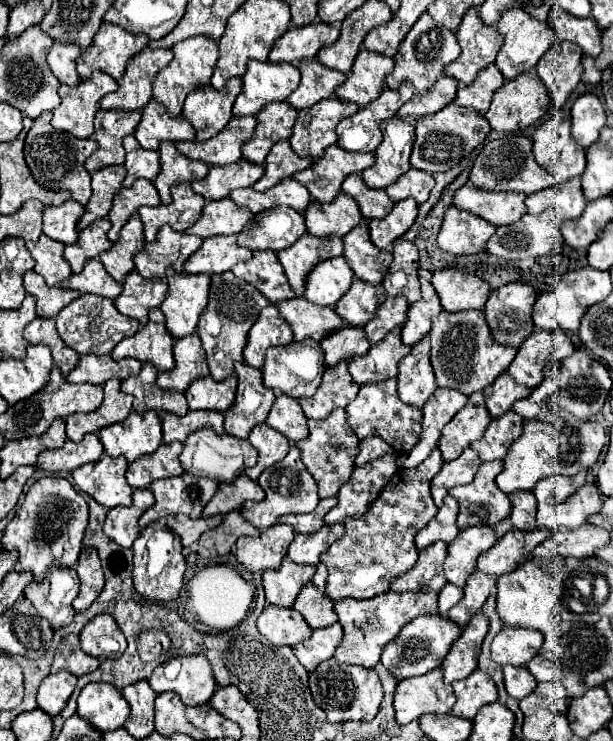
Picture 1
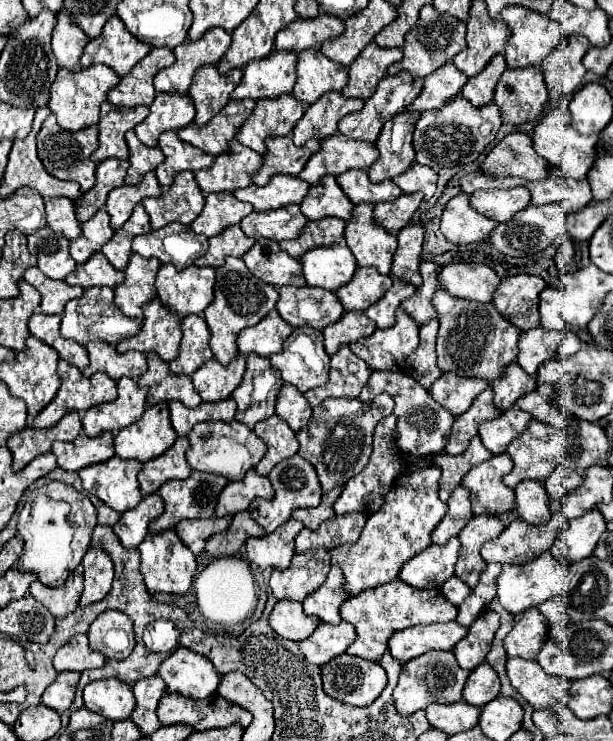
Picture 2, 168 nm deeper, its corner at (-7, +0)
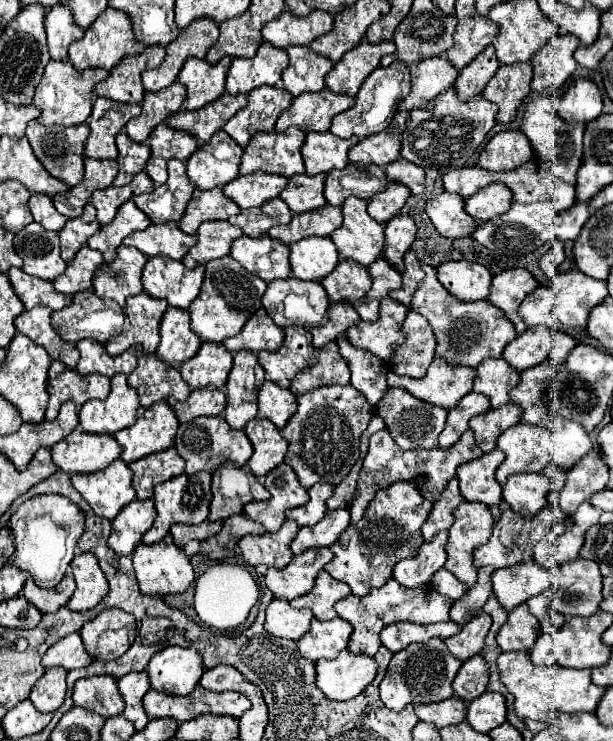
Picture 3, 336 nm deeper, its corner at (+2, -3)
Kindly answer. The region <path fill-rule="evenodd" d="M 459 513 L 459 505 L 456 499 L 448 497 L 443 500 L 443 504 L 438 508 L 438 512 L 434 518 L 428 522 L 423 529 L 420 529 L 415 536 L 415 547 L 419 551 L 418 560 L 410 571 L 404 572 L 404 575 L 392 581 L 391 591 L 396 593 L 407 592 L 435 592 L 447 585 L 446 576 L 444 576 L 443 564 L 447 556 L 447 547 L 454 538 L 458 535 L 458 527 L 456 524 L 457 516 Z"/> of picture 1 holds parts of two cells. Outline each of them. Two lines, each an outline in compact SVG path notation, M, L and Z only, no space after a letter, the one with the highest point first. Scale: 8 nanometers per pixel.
M452 497L444 499L434 518L416 533L416 549L420 551L432 543L436 543L436 541L444 541L446 544L450 544L459 532L456 524L458 513L459 505L456 499L452 499Z
M436 541L429 547L421 549L414 567L392 581L391 591L396 593L419 591L438 593L442 590L447 585L443 571L447 547L446 542Z

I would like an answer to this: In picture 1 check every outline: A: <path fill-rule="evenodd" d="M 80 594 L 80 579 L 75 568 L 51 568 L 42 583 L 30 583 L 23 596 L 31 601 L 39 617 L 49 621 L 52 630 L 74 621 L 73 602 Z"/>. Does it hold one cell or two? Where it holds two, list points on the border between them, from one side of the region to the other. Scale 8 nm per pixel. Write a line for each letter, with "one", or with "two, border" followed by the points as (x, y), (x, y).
A: one

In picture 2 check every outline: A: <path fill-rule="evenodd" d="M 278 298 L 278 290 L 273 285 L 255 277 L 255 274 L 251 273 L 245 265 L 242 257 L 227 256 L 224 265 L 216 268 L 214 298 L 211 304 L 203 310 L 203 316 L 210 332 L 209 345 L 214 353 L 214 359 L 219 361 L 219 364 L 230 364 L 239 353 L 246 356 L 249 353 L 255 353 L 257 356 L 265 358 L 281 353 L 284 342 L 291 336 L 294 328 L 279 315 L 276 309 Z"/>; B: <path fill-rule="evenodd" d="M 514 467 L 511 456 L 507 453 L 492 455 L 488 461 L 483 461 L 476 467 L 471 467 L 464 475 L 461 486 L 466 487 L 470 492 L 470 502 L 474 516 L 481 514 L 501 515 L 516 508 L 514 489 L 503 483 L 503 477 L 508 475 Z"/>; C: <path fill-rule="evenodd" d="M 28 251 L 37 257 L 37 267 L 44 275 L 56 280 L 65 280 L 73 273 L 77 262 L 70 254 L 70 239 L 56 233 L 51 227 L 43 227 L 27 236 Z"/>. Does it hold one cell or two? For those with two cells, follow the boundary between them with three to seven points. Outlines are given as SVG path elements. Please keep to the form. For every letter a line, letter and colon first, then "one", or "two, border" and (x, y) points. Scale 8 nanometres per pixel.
A: two, border (275, 309), (273, 308), (254, 325), (248, 326), (237, 336), (236, 346), (239, 352)
B: one
C: one

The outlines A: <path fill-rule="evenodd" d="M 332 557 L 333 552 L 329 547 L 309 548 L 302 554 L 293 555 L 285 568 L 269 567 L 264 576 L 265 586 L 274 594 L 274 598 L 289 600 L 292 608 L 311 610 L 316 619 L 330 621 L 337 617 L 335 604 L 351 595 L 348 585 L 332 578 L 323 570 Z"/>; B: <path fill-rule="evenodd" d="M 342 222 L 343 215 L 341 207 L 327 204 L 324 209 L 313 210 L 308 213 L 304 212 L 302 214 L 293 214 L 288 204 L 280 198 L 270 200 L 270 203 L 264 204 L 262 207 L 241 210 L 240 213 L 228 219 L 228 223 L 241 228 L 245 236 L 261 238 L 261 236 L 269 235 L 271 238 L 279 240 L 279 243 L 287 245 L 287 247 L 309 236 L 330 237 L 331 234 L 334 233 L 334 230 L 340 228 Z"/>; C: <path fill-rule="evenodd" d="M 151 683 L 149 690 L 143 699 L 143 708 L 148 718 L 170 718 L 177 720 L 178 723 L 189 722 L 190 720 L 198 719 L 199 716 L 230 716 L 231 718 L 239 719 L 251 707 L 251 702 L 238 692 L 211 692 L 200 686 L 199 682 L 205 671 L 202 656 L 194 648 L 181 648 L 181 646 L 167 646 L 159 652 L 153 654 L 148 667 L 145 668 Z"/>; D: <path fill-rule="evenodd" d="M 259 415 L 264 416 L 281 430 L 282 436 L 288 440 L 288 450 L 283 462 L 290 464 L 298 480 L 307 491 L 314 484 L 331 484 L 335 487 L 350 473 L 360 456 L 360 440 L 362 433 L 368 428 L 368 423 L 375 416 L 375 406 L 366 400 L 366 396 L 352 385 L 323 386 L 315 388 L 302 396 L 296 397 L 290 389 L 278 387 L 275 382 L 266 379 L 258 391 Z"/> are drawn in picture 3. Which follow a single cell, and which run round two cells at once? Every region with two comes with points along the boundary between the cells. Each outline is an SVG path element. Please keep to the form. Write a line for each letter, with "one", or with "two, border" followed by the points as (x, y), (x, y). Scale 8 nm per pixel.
A: two, border (322, 570), (317, 574), (313, 585), (306, 593), (290, 601)
B: two, border (293, 214), (289, 222), (273, 226), (267, 232), (268, 234)
C: two, border (198, 682), (186, 695), (171, 695), (164, 691), (151, 689)
D: two, border (297, 397), (296, 409), (281, 431)

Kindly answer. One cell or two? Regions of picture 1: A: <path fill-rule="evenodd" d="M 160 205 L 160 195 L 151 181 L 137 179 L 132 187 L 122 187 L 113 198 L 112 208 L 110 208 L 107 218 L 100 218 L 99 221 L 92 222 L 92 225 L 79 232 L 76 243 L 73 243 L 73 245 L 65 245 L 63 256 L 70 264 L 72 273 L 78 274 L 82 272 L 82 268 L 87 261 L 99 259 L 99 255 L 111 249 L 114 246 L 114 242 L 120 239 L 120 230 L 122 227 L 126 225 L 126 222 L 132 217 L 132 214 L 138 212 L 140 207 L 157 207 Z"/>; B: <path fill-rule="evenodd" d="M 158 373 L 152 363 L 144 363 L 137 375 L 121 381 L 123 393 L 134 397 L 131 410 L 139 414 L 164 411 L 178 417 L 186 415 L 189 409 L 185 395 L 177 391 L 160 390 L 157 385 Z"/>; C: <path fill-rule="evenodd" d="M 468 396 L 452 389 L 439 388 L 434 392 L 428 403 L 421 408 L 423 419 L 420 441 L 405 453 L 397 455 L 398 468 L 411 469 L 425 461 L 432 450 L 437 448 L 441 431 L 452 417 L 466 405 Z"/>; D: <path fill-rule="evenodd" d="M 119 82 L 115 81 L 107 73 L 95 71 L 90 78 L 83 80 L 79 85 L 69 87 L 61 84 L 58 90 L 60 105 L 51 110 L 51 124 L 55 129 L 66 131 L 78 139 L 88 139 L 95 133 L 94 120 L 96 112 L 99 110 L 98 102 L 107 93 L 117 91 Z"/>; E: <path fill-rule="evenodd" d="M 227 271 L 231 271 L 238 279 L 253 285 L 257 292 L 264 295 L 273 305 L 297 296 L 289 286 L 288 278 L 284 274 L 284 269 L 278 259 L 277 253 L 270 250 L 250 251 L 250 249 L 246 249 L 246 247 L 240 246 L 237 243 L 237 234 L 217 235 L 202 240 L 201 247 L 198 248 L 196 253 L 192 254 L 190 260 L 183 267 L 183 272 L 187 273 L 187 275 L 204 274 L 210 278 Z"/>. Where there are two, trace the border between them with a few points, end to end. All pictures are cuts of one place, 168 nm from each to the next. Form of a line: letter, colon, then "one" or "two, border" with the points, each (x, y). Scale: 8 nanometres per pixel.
A: two, border (107, 217), (111, 225), (107, 231), (107, 236), (113, 242)
B: one
C: one
D: one
E: two, border (253, 252), (250, 260), (238, 262), (230, 270)

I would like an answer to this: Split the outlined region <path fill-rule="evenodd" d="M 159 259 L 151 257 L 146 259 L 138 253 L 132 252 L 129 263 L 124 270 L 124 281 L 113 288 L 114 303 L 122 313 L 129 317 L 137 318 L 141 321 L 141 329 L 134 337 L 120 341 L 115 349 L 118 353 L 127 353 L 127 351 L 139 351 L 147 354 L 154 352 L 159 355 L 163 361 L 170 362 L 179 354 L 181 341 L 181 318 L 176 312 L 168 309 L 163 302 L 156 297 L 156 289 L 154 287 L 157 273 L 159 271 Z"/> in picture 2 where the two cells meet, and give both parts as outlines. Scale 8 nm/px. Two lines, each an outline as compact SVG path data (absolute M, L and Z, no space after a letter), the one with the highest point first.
M132 252L124 270L124 281L113 288L116 308L125 315L142 321L143 304L147 304L156 297L154 285L159 266L159 259L155 257L146 259Z
M159 297L143 304L142 310L144 318L141 329L134 337L120 341L115 349L118 353L154 352L163 361L172 361L179 354L182 336L180 316L163 305Z

